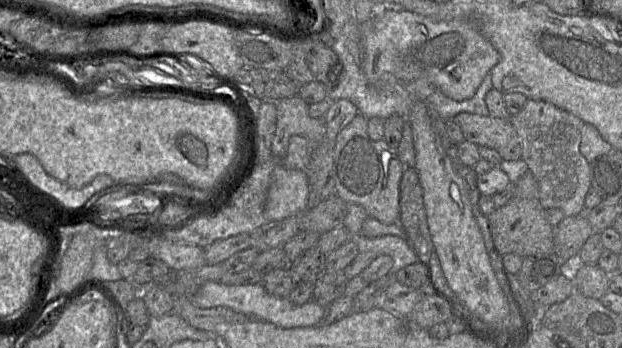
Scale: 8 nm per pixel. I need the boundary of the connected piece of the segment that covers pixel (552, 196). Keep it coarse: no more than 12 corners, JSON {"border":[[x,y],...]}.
{"border":[[528,99],[510,118],[544,209],[585,212],[584,122]]}

